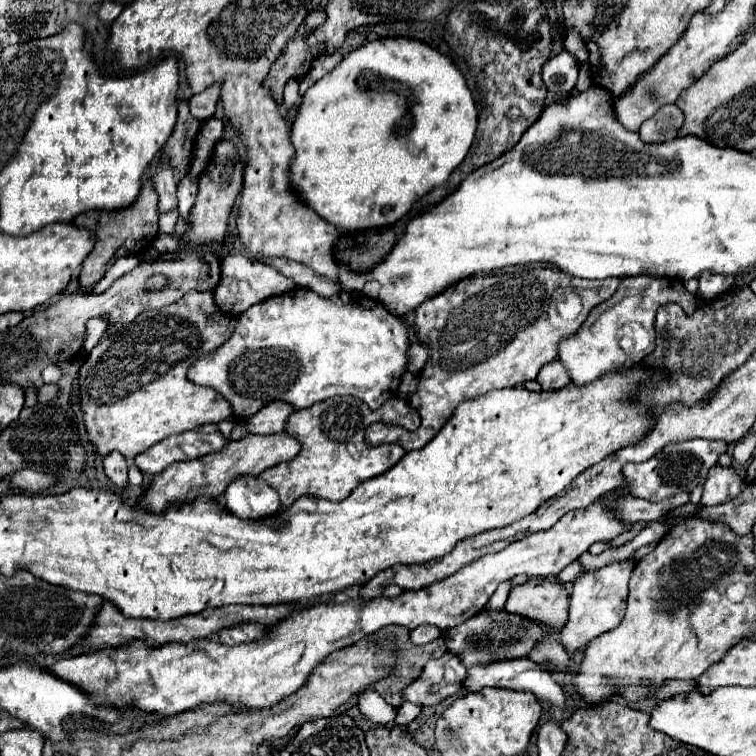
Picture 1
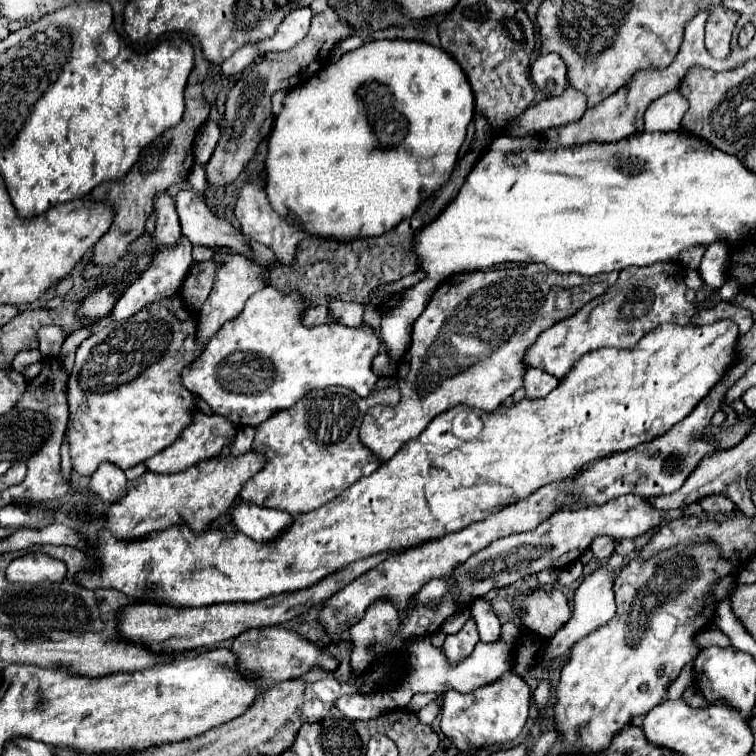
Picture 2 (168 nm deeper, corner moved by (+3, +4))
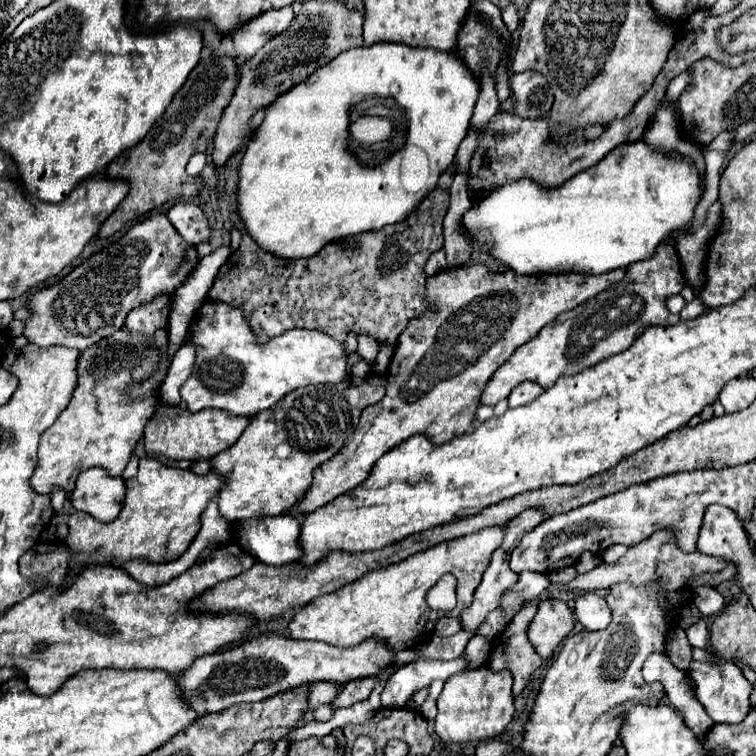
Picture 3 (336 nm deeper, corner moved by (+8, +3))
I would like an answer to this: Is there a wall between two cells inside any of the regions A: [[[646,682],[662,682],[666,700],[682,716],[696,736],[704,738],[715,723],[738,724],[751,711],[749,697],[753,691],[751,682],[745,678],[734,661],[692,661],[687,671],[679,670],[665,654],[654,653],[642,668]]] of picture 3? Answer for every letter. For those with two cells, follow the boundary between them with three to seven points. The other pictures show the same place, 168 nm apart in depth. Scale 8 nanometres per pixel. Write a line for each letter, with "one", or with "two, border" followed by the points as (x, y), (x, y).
A: two, border (687, 671), (697, 701), (715, 722)

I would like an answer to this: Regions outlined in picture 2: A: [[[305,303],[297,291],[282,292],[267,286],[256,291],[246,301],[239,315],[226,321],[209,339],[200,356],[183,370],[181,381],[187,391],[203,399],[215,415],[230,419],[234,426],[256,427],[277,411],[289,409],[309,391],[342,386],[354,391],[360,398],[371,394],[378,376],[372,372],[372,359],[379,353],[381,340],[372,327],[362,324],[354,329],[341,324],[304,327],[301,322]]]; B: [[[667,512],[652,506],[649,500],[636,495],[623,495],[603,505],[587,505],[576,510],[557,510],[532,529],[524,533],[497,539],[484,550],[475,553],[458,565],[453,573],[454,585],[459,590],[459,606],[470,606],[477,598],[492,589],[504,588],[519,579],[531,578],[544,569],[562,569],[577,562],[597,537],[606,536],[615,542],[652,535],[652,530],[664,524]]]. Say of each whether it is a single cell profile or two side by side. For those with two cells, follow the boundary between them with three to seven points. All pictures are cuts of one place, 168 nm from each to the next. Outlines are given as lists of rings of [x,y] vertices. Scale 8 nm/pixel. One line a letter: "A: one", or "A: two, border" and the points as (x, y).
A: one
B: one

